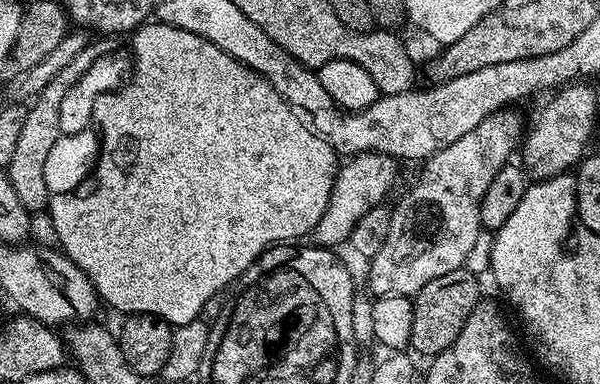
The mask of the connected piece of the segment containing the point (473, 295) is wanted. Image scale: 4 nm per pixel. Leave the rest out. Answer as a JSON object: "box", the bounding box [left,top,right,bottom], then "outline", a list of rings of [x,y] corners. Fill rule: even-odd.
{"box":[409,267,480,359],"outline":[[[463,267],[449,271],[446,275],[437,276],[412,297],[414,310],[409,348],[419,358],[422,356],[426,357],[425,359],[433,359],[448,347],[452,347],[464,323],[468,323],[468,315],[472,315],[476,303],[480,300],[478,277],[474,273],[469,273],[468,270],[469,268]]]}

